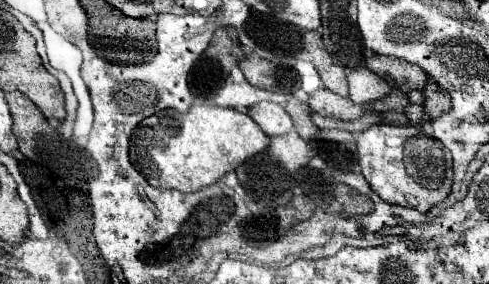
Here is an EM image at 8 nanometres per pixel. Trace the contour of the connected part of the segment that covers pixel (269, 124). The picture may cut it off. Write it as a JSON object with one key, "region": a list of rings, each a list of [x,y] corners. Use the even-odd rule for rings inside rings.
{"region":[[[255,103],[247,115],[265,131],[265,135],[269,137],[275,137],[275,135],[283,135],[283,133],[289,133],[293,131],[293,123],[291,123],[291,117],[287,115],[287,111],[277,105],[277,103]]]}

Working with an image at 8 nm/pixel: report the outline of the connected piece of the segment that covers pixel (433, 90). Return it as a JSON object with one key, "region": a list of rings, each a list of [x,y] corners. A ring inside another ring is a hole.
{"region":[[[429,81],[427,87],[423,89],[423,95],[425,95],[425,115],[429,119],[435,119],[439,117],[441,113],[449,111],[451,109],[451,99],[449,99],[449,93],[445,89],[441,89],[435,81]]]}

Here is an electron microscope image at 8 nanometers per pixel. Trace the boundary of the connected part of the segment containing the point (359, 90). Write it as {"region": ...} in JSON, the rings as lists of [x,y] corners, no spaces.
{"region":[[[367,67],[351,69],[347,75],[347,81],[349,81],[349,99],[353,103],[375,101],[391,91],[387,81],[381,79],[377,73],[369,71]]]}

